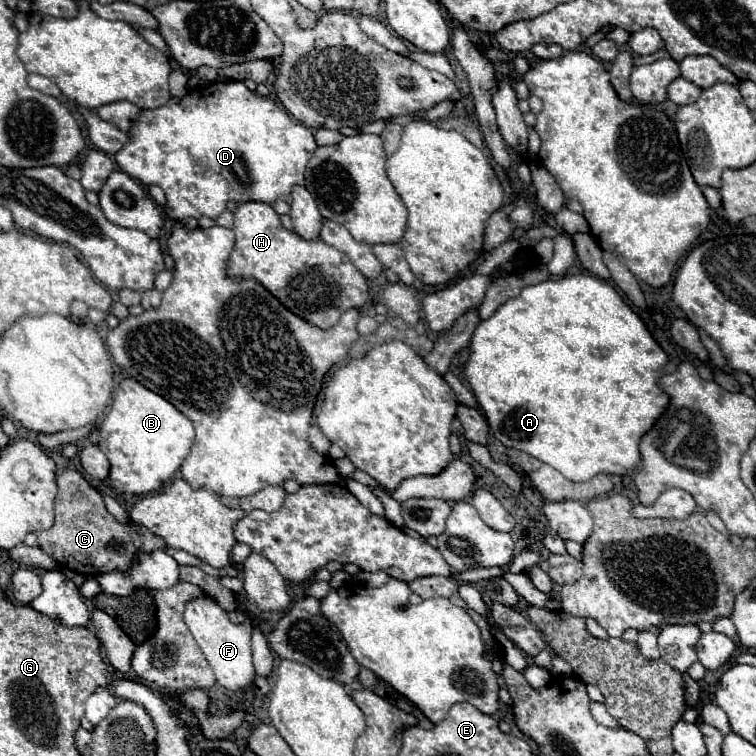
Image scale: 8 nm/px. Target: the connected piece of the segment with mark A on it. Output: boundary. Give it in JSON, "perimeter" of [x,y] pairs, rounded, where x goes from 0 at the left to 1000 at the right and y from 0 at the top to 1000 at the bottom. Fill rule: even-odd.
{"perimeter":[[[749,364],[743,369],[725,369],[704,380],[693,380],[690,388],[683,396],[672,396],[667,403],[656,409],[656,414],[630,433],[624,448],[622,448],[622,470],[614,483],[614,496],[624,512],[627,525],[632,528],[635,541],[640,544],[651,575],[667,589],[680,591],[685,597],[693,597],[717,612],[738,620],[749,634],[754,636],[780,636],[780,631],[788,631],[791,626],[807,626],[807,628],[823,628],[841,618],[847,602],[844,602],[844,586],[847,578],[865,562],[865,557],[876,549],[876,544],[884,536],[884,522],[868,509],[870,499],[876,496],[876,485],[881,483],[884,472],[873,462],[873,456],[865,451],[860,438],[854,435],[852,425],[825,401],[820,388],[804,377],[802,372],[786,366],[786,364]]]}

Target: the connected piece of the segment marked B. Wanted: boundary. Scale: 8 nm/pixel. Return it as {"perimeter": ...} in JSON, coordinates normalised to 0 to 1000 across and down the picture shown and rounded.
{"perimeter":[[[164,501],[153,520],[140,554],[132,562],[130,591],[146,610],[143,639],[156,652],[193,655],[209,649],[246,607],[257,583],[254,557],[235,546],[225,530],[193,515],[177,501]]]}

